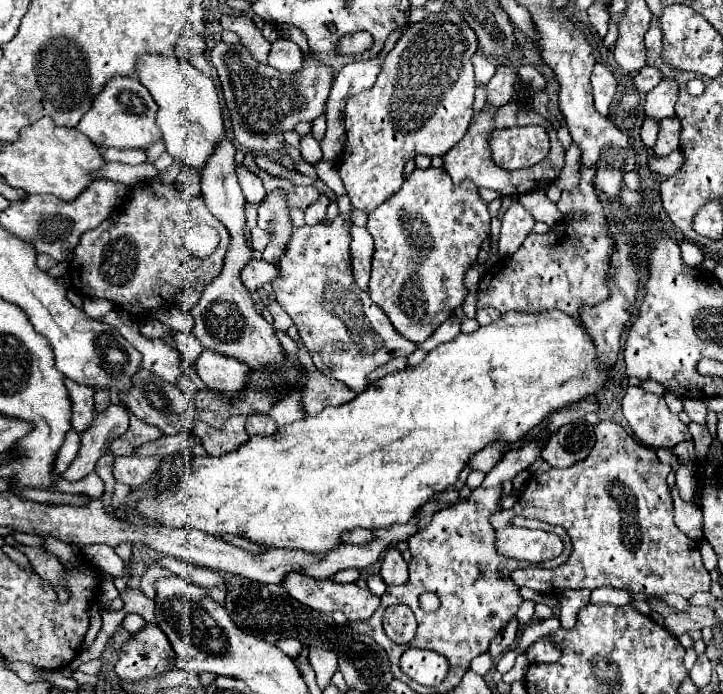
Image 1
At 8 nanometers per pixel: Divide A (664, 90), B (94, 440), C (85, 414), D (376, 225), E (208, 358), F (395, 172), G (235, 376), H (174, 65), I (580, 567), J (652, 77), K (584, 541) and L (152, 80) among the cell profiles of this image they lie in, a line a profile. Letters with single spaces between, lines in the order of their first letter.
A
B
C
D
E G
F
H L
I K
J

